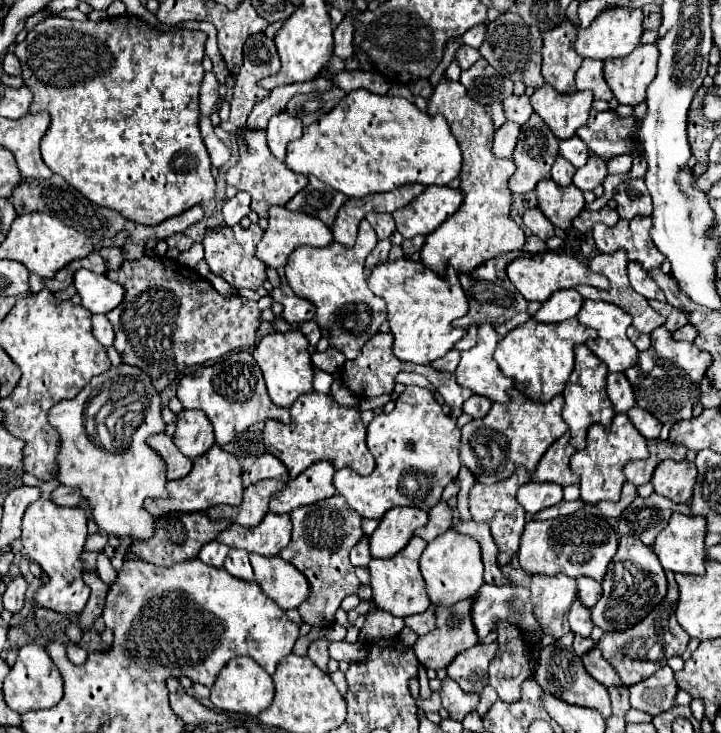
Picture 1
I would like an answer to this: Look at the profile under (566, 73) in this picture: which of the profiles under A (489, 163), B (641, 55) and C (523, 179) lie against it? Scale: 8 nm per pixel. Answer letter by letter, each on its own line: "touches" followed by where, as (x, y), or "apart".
A: apart
B: apart
C: apart

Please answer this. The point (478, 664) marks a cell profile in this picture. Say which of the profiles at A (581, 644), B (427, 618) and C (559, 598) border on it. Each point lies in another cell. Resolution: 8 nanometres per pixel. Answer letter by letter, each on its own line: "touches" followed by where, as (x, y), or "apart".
A: apart
B: apart
C: apart

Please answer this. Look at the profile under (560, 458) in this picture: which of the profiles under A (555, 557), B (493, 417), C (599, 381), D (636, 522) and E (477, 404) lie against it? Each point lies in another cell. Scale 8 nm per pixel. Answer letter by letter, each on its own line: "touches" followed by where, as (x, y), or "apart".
A: apart
B: touches (547, 449)
C: touches (570, 443)
D: apart
E: apart

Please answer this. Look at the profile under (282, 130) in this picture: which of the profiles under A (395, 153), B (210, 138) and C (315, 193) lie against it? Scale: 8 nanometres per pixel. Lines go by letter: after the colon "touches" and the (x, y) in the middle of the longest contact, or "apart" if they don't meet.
A: touches (292, 141)
B: apart
C: apart

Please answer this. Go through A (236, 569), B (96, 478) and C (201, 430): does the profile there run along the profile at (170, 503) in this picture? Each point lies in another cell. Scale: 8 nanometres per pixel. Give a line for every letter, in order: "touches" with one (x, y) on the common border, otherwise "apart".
A: apart
B: touches (155, 499)
C: touches (204, 453)

